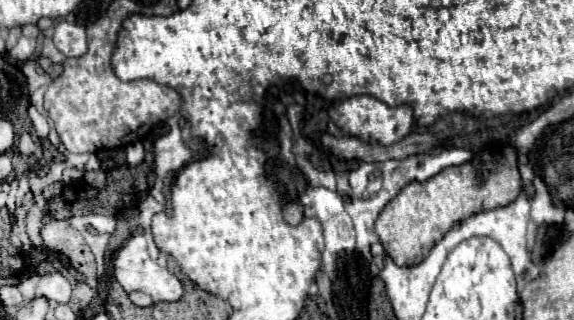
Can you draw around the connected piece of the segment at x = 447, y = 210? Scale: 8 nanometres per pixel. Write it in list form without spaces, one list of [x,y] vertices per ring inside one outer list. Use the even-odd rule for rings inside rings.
[[[512,147],[506,149],[506,161],[500,163],[484,163],[480,157],[472,161],[448,167],[428,181],[412,181],[408,183],[380,213],[376,219],[374,231],[380,237],[384,251],[394,259],[394,263],[406,261],[406,265],[420,263],[430,249],[448,233],[456,223],[496,207],[504,207],[512,203],[522,189],[516,153]]]

